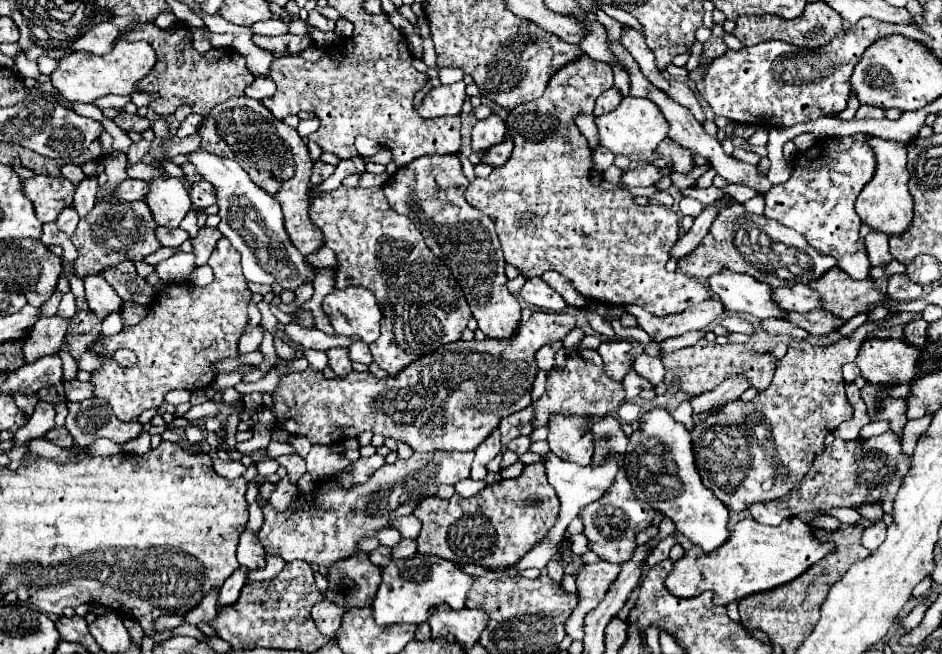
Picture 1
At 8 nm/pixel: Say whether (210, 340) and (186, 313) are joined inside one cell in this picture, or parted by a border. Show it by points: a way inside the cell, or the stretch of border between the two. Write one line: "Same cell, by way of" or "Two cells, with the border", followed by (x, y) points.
Same cell, by way of (203, 320)

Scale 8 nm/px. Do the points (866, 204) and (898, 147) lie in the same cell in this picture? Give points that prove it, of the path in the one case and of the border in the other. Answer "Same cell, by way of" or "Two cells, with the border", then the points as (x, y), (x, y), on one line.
Same cell, by way of (878, 210)

